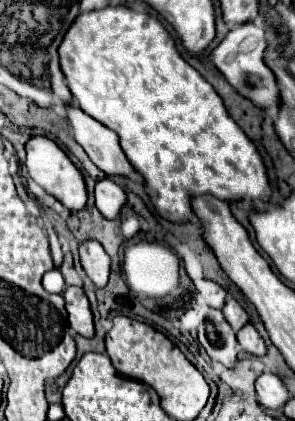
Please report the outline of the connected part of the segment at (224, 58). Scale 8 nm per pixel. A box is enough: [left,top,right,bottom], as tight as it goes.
[211,22,279,108]

